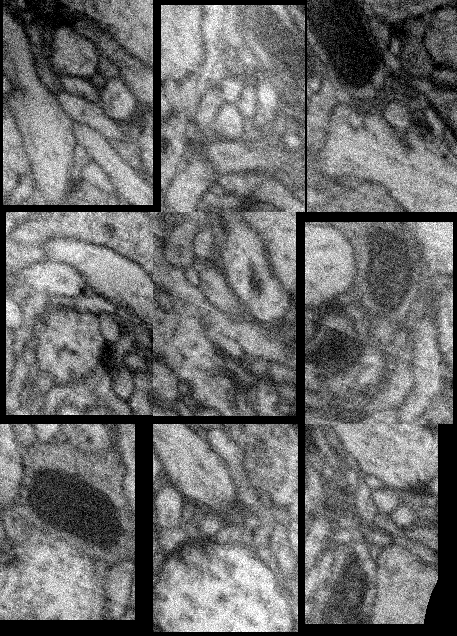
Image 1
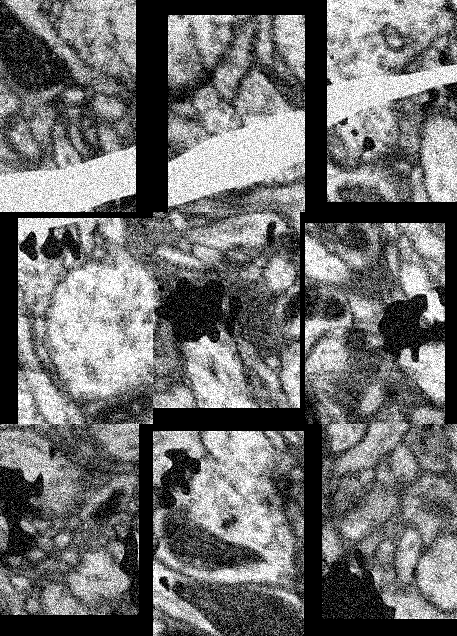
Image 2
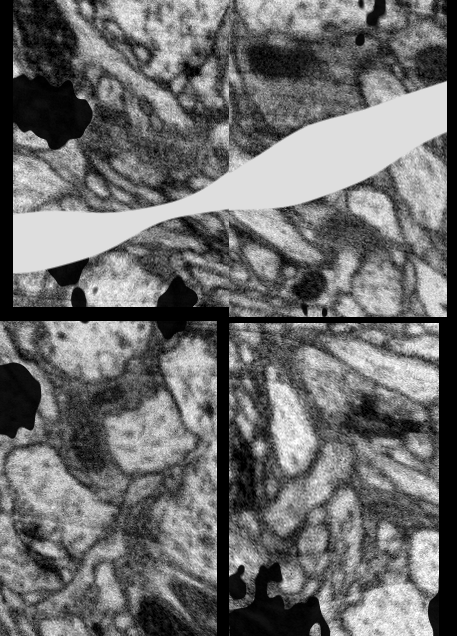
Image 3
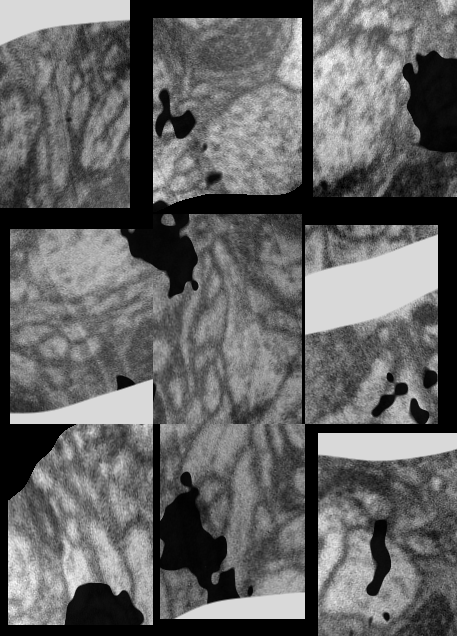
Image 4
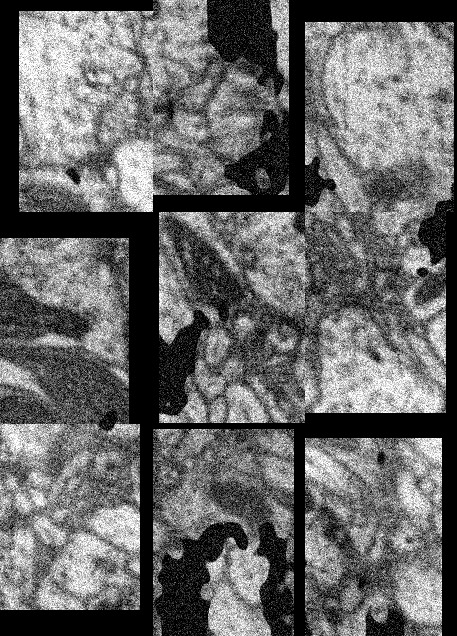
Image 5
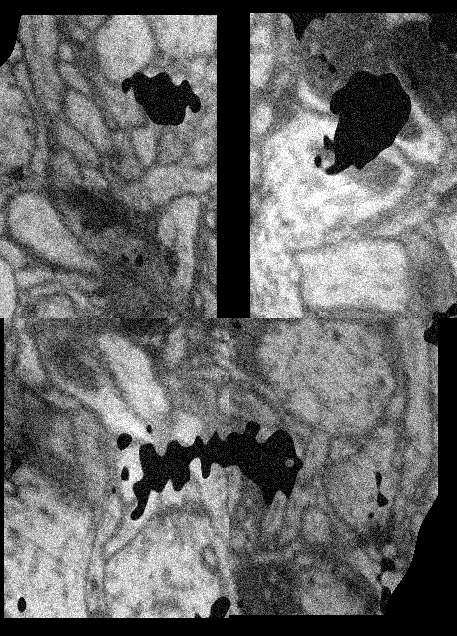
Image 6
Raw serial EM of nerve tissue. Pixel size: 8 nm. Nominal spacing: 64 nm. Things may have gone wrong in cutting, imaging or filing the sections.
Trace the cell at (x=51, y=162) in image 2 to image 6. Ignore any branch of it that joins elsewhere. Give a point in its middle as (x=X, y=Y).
(x=316, y=456)

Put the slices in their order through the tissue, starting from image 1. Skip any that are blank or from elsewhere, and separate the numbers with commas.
1, 4, 3, 6, 2, 5

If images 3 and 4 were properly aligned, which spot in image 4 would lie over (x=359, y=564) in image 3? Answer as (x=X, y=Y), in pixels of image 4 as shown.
(x=26, y=294)

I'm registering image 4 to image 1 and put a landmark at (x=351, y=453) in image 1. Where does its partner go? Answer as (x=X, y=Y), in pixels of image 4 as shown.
(x=227, y=321)

